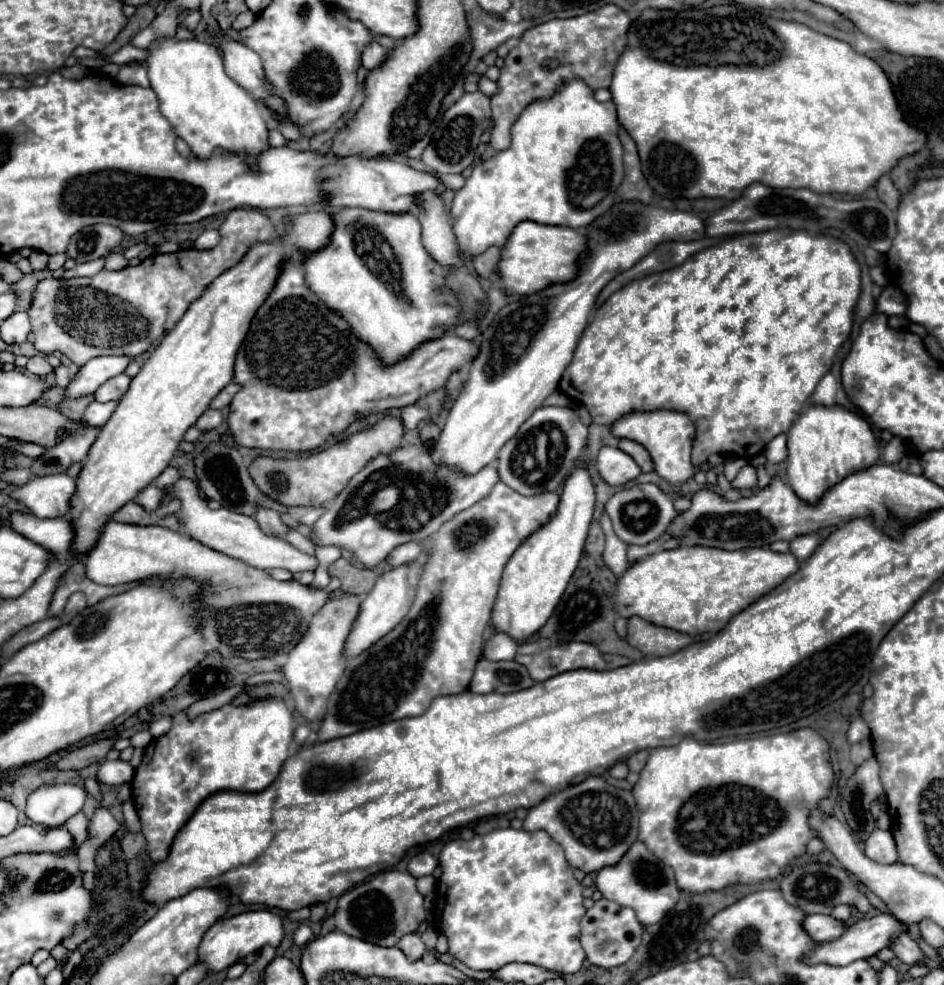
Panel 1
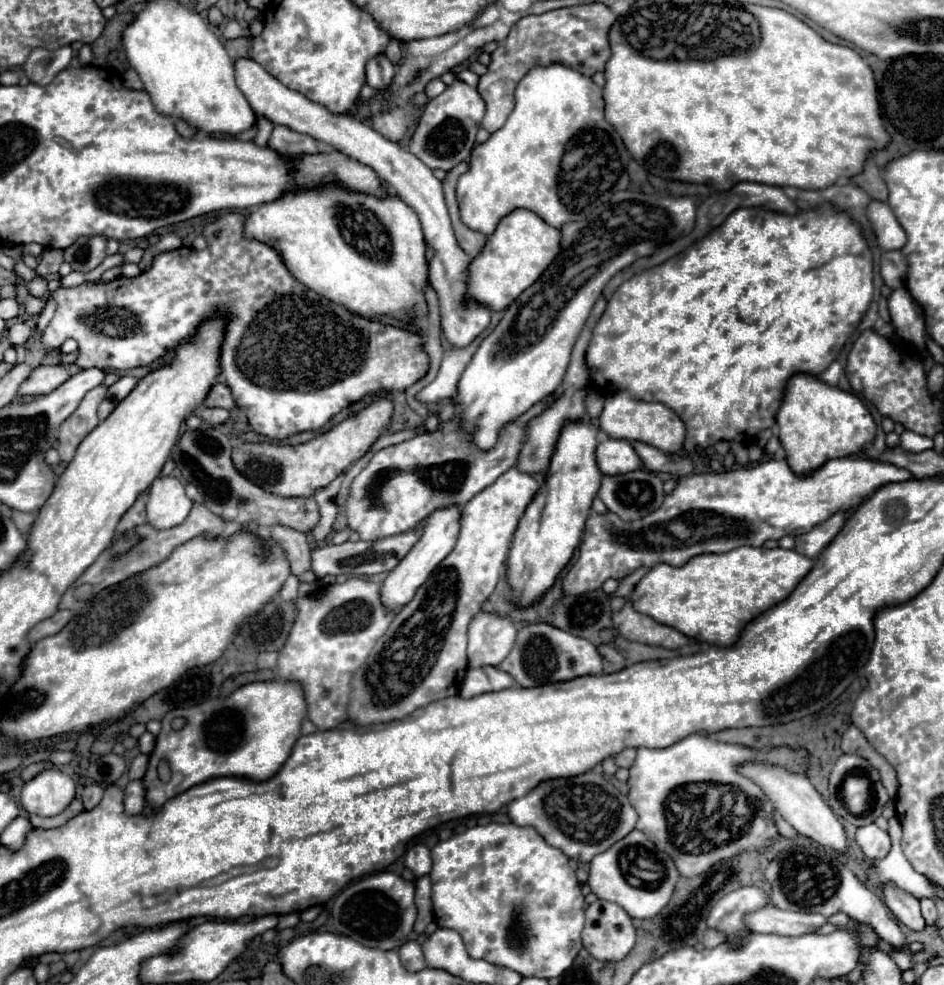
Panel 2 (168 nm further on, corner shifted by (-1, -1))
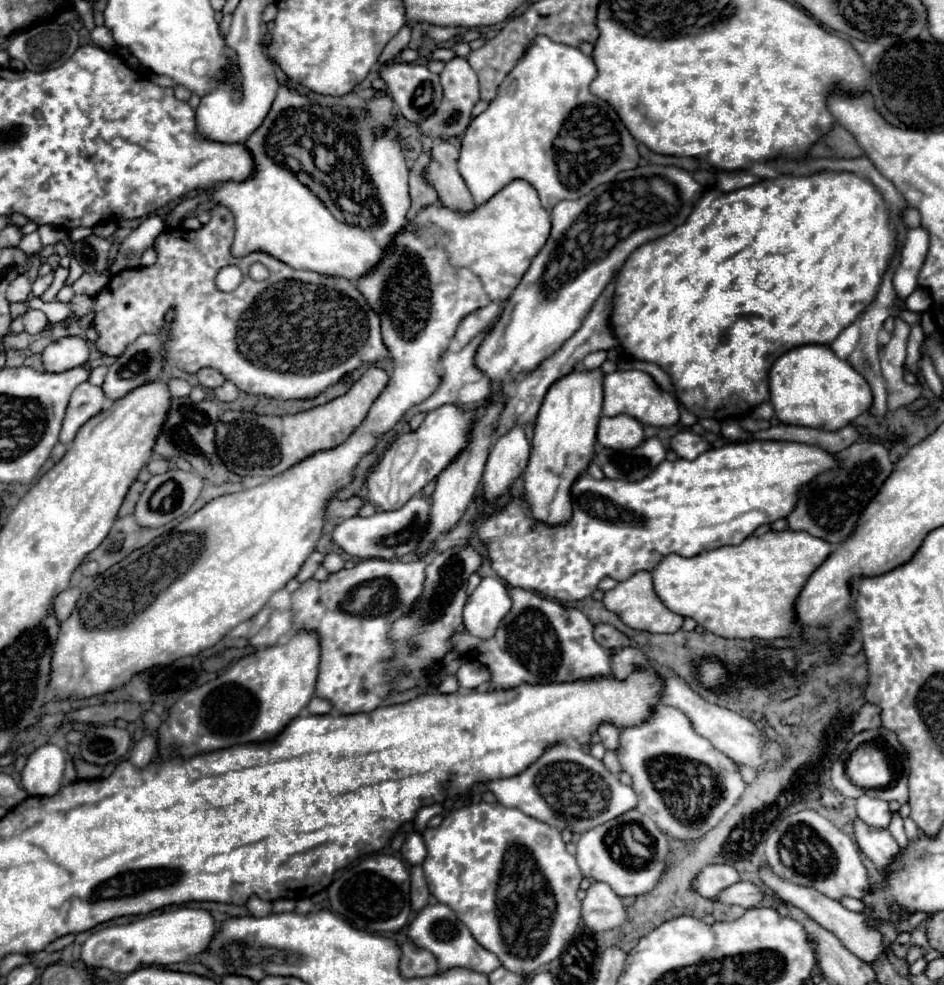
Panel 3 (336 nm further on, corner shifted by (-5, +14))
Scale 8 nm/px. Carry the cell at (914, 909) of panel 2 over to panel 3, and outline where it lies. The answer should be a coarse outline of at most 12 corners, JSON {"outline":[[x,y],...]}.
{"outline":[[855,818],[861,852],[885,872],[901,850],[887,828]]}

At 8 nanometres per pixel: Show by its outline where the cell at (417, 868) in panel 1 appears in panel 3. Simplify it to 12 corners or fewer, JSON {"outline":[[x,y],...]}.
{"outline":[[419,832],[407,836],[401,854],[409,864],[425,860],[425,844]]}

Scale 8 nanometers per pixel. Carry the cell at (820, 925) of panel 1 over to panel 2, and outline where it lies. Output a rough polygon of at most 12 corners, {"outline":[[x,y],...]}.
{"outline":[[767,905],[745,917],[755,933],[807,935],[823,915]]}

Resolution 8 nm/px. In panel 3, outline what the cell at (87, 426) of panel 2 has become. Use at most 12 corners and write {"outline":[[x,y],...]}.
{"outline":[[79,384],[71,394],[59,442],[69,444],[105,408],[101,388]]}

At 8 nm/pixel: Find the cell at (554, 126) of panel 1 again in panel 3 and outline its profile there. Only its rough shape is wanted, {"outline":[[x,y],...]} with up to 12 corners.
{"outline":[[537,36],[465,130],[485,204],[545,210],[639,162],[579,48]]}

